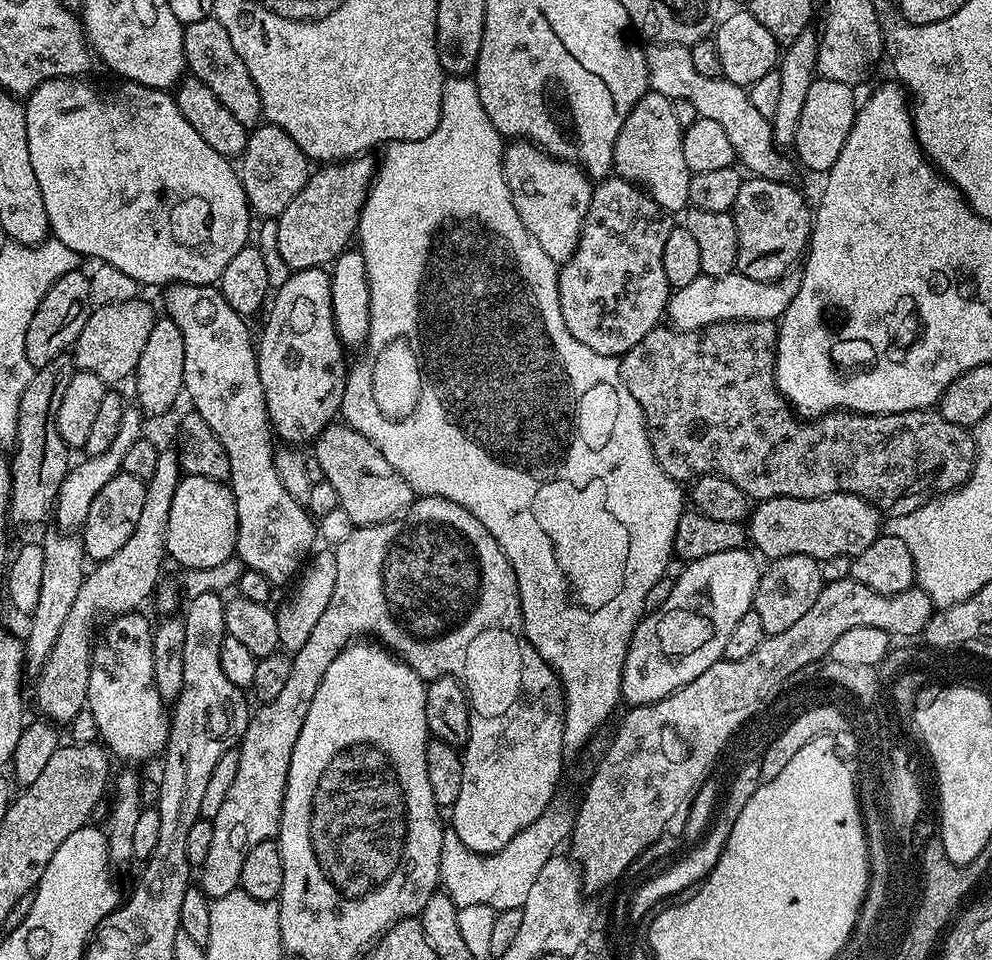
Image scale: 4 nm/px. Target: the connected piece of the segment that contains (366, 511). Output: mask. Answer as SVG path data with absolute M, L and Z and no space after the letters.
M340 423L329 424L314 441L314 455L322 466L324 480L330 482L338 493L339 511L345 512L356 526L397 519L412 505L412 488L406 478L402 478L402 474L398 474L398 470L394 470L386 458L382 458L382 450L378 450L370 438L363 436L359 427L347 428Z

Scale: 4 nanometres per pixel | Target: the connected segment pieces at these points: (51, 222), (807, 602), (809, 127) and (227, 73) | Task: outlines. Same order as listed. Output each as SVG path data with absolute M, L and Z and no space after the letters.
M63 76L57 80L43 80L34 91L29 92L24 104L24 113L26 114L26 142L30 142L30 166L34 166L34 175L38 178L38 186L42 186L42 202L46 202L46 214L48 215L48 227L51 235L55 239L61 240L66 246L70 246L70 250L74 250L81 258L92 259L92 262L109 264L118 270L122 270L122 274L130 274L130 278L134 278L137 284L147 286L147 284L164 284L163 286L171 286L174 284L206 284L215 285L219 281L222 270L226 270L226 265L232 261L234 254L238 254L238 250L249 247L248 231L252 228L253 213L248 206L248 199L244 193L244 187L240 181L239 171L234 167L233 161L226 159L222 154L218 154L218 150L213 150L203 138L198 135L198 130L194 130L194 126L190 126L190 122L186 122L186 118L182 118L182 110L178 110L175 95L171 91L163 88L147 88L141 84L131 82L120 82L117 88L112 88L109 92L99 92L92 84L87 84L84 78L69 78Z
M790 554L786 558L771 561L760 574L760 581L752 599L752 611L762 618L765 636L782 634L782 630L794 626L798 618L803 618L806 610L814 606L818 594L824 589L825 582L820 573L821 561L806 554Z
M818 78L810 86L806 103L802 106L802 118L798 118L798 134L794 145L795 159L800 159L810 171L827 174L834 162L838 162L838 154L842 154L842 146L846 146L850 126L854 126L856 117L858 99L852 92L855 91L851 84L823 78Z
M209 18L184 25L184 63L191 75L210 86L218 102L222 102L244 128L251 130L261 123L264 111L262 98L258 98L258 86L254 86L254 78L250 78L246 62L238 58L238 50L234 50L234 42L230 42L230 34L226 34L222 22Z

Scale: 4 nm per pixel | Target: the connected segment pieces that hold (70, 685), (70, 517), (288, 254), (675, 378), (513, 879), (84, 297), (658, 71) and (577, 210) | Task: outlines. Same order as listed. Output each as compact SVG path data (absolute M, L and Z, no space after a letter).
M161 451L158 470L154 470L146 482L146 502L142 502L142 515L138 517L138 526L134 526L134 534L130 534L122 550L99 561L93 567L96 569L85 575L82 590L78 590L78 598L74 598L74 606L70 606L70 614L66 622L62 622L62 630L58 630L58 638L48 659L38 670L36 704L40 707L41 717L57 725L68 726L79 712L85 711L94 651L92 639L96 636L96 628L103 629L113 618L137 611L141 607L139 604L157 591L161 583L160 567L168 556L166 530L170 526L170 508L181 479L179 455L175 451Z
M125 407L122 414L122 426L118 426L118 435L110 444L110 450L106 450L106 454L84 458L84 461L77 468L76 465L69 467L68 477L62 482L54 505L54 520L56 516L57 525L55 524L55 527L57 529L83 529L86 514L90 514L90 504L94 502L94 498L98 498L98 490L102 490L102 486L106 486L106 482L110 482L110 478L114 478L122 471L126 450L130 450L130 446L134 446L134 442L138 442L142 438L143 432L140 431L143 430L144 423L146 420L139 407Z
M371 155L353 156L350 160L328 162L311 173L302 190L282 210L280 216L275 217L276 224L276 252L288 270L297 272L307 268L324 268L336 261L341 254L353 243L360 226L360 211L366 202L368 192L372 188L374 179L374 160Z
M731 320L699 328L697 332L677 332L671 326L657 326L654 330L650 330L650 334L646 334L646 338L642 338L642 342L638 342L638 346L634 346L624 356L619 357L622 383L626 386L626 390L630 390L630 394L634 394L634 402L638 402L644 415L644 422L648 425L648 441L654 450L654 458L671 480L691 482L697 476L721 476L734 482L738 490L742 490L756 502L779 496L822 498L826 494L849 492L858 498L869 500L880 509L881 513L901 516L918 510L918 506L922 506L934 496L943 496L946 492L962 487L970 478L972 468L976 464L976 441L973 433L962 426L954 426L954 422L946 422L946 418L942 418L936 410L915 408L902 414L885 416L863 416L860 412L841 410L819 417L818 422L801 422L788 401L776 389L776 329L777 325L771 320Z
M557 806L548 807L540 817L530 822L520 833L497 852L471 852L459 841L458 834L448 830L444 833L442 854L440 855L440 884L457 908L462 906L490 906L497 912L507 908L523 908L534 878L542 871L542 866L550 857L557 855L560 843L572 835L574 816L571 811Z
M84 270L62 274L62 278L50 286L46 298L42 298L38 310L34 310L34 318L30 318L30 327L26 330L26 358L30 358L33 369L46 366L46 362L54 362L54 358L65 355L75 345L78 334L82 334L82 326L86 326L94 307L88 277L89 273Z
M652 44L646 52L646 66L649 89L668 97L671 101L691 102L697 117L710 118L710 122L718 122L718 126L726 130L730 146L734 146L737 161L745 169L748 167L752 176L785 182L793 179L793 161L788 161L782 153L776 152L780 150L772 136L772 121L769 117L758 114L758 110L751 105L745 85L735 84L723 78L706 78L698 74L691 51L683 44Z
M527 142L509 143L505 147L503 158L506 186L510 186L514 210L518 210L518 218L522 218L522 226L526 226L530 234L534 234L534 242L538 242L538 246L542 246L542 250L546 250L546 254L550 254L552 260L557 262L569 260L580 241L580 231L592 201L593 181L577 164L555 160L536 145Z

